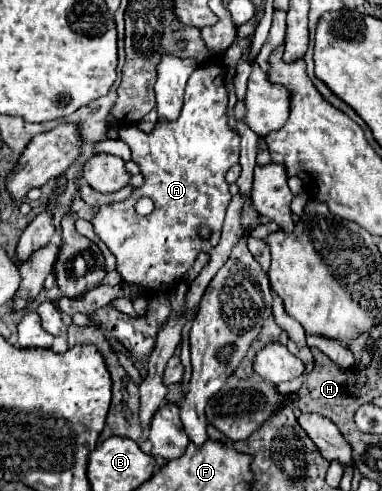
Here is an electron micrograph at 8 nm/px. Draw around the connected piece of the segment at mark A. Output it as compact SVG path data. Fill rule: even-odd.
M218 56L208 58L192 72L186 84L184 108L176 122L158 120L156 128L150 134L142 132L134 124L120 126L118 130L120 138L132 150L132 160L140 164L140 170L144 174L144 186L136 188L132 196L122 202L100 206L98 214L92 218L92 224L98 238L104 240L110 252L116 256L116 270L122 274L122 280L128 284L138 284L148 292L168 292L192 266L198 252L210 252L218 244L224 214L232 198L226 182L226 172L234 164L238 164L240 154L240 136L228 126L228 94L222 82L224 72L226 68ZM144 196L154 200L154 212L150 216L138 216L134 208L136 202ZM200 226L206 226L210 230L210 238L202 238L198 234Z

